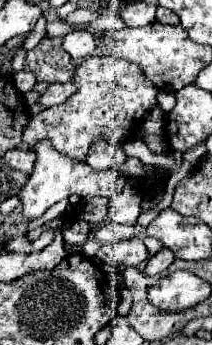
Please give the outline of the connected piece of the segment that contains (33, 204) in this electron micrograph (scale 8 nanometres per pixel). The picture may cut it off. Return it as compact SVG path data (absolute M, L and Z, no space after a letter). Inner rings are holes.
M39 140L33 146L37 160L35 160L35 168L33 174L29 178L29 182L25 184L25 188L19 194L19 200L23 204L23 218L27 222L39 218L49 206L57 204L63 198L69 198L73 194L79 194L81 198L91 198L91 196L103 196L103 198L113 198L121 192L125 178L117 168L109 168L105 172L93 172L93 168L89 168L89 164L85 162L77 162L77 160L69 160L69 156L63 156L63 152L57 152L53 148L53 144L49 144L49 140Z

